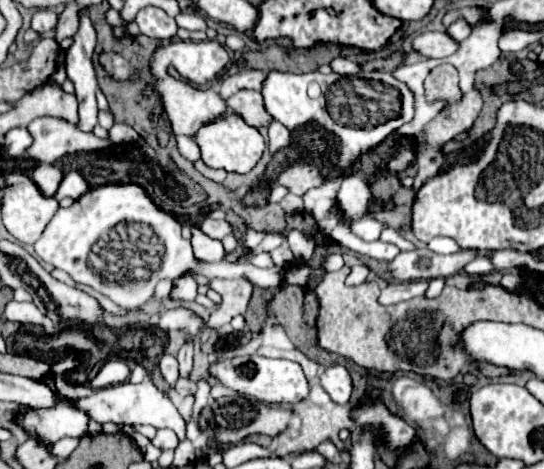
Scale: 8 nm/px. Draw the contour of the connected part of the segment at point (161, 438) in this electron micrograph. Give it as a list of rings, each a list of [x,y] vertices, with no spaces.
[[[158,429],[158,433],[156,433],[156,437],[154,437],[154,441],[152,441],[158,449],[176,449],[176,445],[178,445],[178,437],[176,437],[176,433],[174,431],[170,431],[170,429]]]

